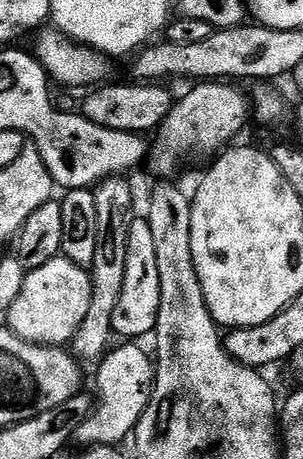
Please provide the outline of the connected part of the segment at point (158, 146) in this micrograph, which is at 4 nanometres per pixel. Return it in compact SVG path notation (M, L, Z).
M204 81L189 93L185 99L177 98L170 113L160 122L155 132L156 144L150 147L152 171L168 181L183 163L192 163L195 159L211 160L217 153L223 152L233 142L232 138L250 119L249 100L228 81Z

